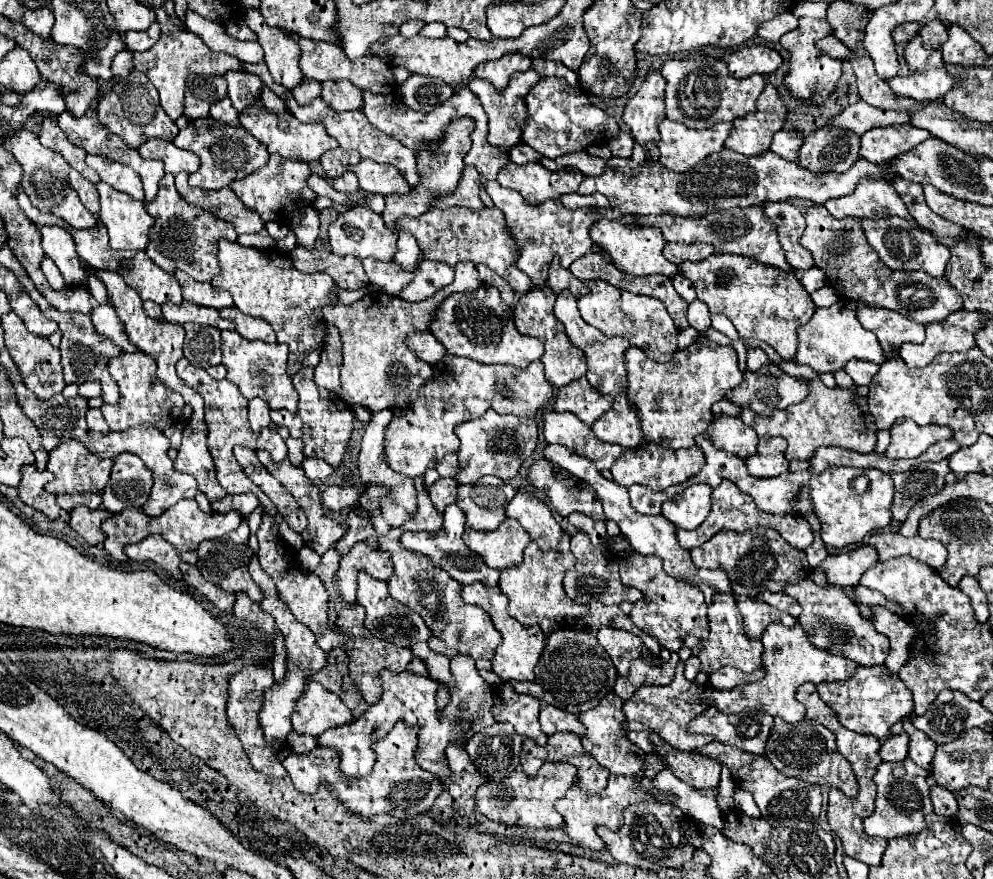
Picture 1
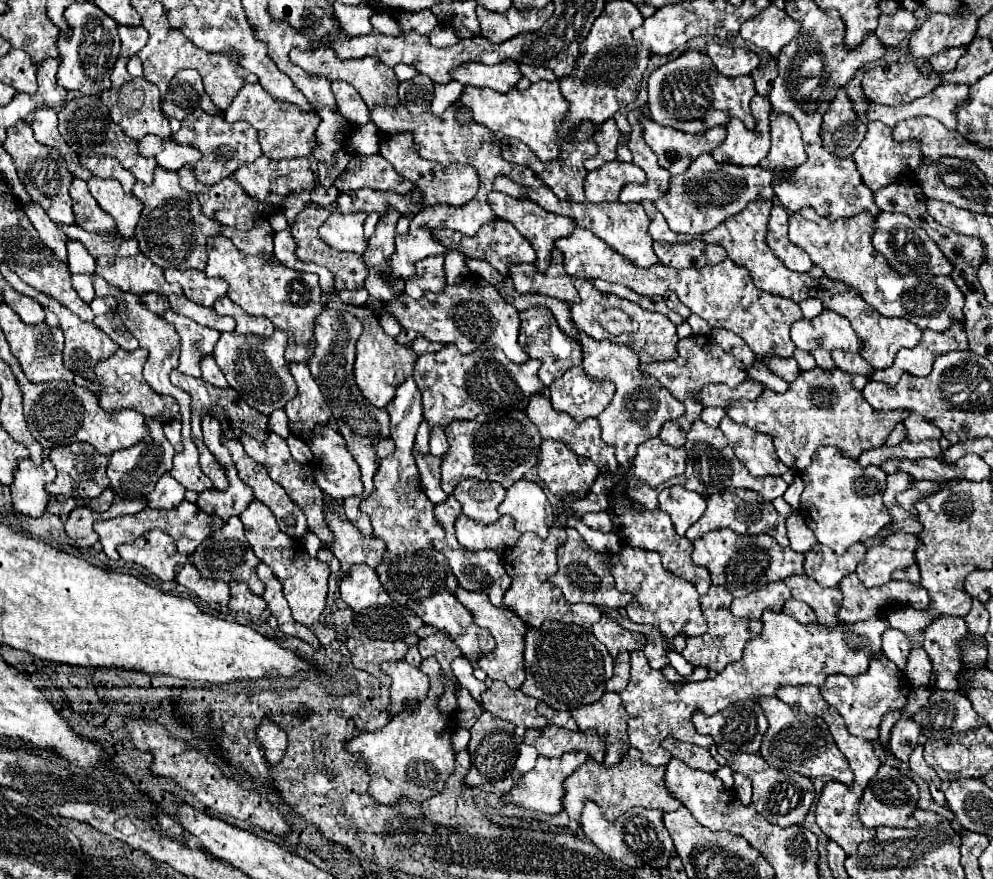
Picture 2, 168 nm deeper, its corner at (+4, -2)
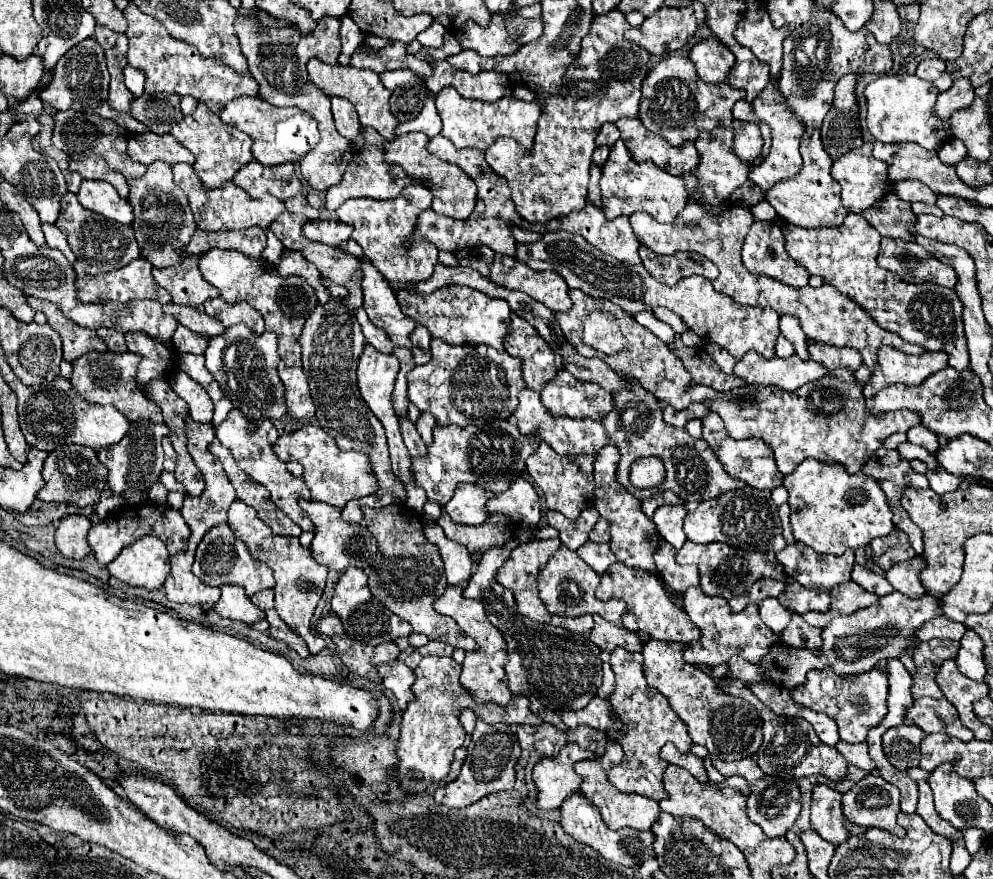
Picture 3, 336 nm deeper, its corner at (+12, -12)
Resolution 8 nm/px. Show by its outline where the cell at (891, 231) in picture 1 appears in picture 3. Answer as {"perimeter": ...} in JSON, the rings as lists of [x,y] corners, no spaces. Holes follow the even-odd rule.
{"perimeter":[[[886,238],[882,240],[882,250],[878,256],[878,264],[896,272],[902,280],[908,282],[934,282],[940,286],[954,288],[956,286],[956,270],[948,264],[936,260],[930,252],[914,242]]]}

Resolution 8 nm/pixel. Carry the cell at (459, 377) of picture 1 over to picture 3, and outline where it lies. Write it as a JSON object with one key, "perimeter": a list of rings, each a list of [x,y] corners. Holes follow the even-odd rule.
{"perimeter":[[[432,338],[430,342],[432,360],[424,366],[416,366],[408,372],[408,398],[418,406],[420,412],[432,412],[438,424],[458,424],[470,426],[480,424],[480,420],[504,420],[514,414],[518,406],[518,392],[526,388],[522,380],[522,364],[518,358],[510,356],[506,350],[494,350],[484,344],[460,344],[452,346],[440,338]]]}

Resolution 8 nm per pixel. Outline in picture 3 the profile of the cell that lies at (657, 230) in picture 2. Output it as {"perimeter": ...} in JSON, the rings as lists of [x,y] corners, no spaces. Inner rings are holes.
{"perimeter":[[[688,202],[684,212],[680,212],[680,216],[672,224],[660,224],[646,212],[632,214],[630,224],[632,224],[638,240],[658,254],[672,254],[672,252],[680,252],[680,250],[694,250],[694,252],[704,254],[720,270],[720,276],[712,282],[716,292],[730,296],[732,300],[736,300],[742,306],[762,306],[762,308],[768,306],[768,308],[776,310],[780,316],[792,314],[800,320],[800,326],[810,340],[818,340],[818,342],[826,342],[826,344],[834,344],[834,346],[856,348],[856,350],[860,350],[864,364],[868,364],[870,368],[878,360],[880,346],[892,346],[904,354],[914,354],[914,356],[920,356],[926,352],[924,348],[920,348],[916,344],[908,344],[900,336],[880,328],[868,316],[868,312],[864,312],[864,308],[860,308],[854,300],[850,300],[848,296],[838,292],[828,282],[824,282],[820,288],[812,288],[812,286],[792,288],[782,282],[776,282],[774,278],[756,276],[756,274],[750,274],[748,270],[744,270],[744,264],[740,260],[740,242],[744,242],[744,236],[748,234],[748,228],[752,226],[752,214],[748,208],[736,206],[736,208],[724,210],[720,216],[708,216],[708,212],[702,206],[698,206],[696,202]]]}

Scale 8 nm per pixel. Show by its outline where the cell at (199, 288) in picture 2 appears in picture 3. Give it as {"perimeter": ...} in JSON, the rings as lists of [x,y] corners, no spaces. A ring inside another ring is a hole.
{"perimeter":[[[184,256],[184,260],[172,268],[152,268],[152,276],[172,294],[172,302],[202,310],[204,300],[216,298],[220,292],[202,278],[198,260],[200,256]]]}

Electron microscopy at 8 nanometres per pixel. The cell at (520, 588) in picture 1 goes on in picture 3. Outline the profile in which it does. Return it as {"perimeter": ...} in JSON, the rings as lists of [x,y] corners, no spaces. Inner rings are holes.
{"perimeter":[[[552,538],[552,540],[538,540],[538,542],[526,542],[526,544],[520,544],[518,548],[512,550],[510,558],[498,568],[496,572],[496,582],[510,588],[514,592],[514,598],[516,598],[516,604],[518,604],[518,612],[526,618],[532,618],[532,620],[538,620],[538,622],[544,622],[544,624],[556,624],[556,626],[564,626],[568,630],[576,630],[576,632],[586,632],[592,628],[590,624],[590,616],[584,616],[584,618],[562,618],[562,616],[554,616],[554,614],[548,614],[546,606],[542,604],[540,596],[538,596],[538,584],[536,584],[536,576],[540,572],[540,566],[544,566],[548,562],[548,558],[558,550],[560,546],[560,540],[558,538]]]}

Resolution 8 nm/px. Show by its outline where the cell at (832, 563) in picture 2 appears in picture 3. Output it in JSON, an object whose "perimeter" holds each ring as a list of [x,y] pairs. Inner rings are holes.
{"perimeter":[[[790,544],[776,554],[778,562],[784,566],[784,572],[792,576],[806,588],[824,588],[830,590],[836,584],[848,582],[854,566],[854,550],[848,548],[840,556],[818,554],[806,544]]]}

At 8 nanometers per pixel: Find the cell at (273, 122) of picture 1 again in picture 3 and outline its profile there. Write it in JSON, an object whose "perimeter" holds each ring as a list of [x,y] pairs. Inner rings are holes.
{"perimeter":[[[240,96],[232,100],[222,112],[220,120],[224,124],[230,124],[242,132],[246,132],[252,140],[252,154],[258,162],[264,166],[276,166],[284,162],[298,162],[306,152],[310,152],[320,136],[318,136],[318,124],[308,112],[300,108],[278,108],[272,106],[260,98],[250,98],[250,96]]]}

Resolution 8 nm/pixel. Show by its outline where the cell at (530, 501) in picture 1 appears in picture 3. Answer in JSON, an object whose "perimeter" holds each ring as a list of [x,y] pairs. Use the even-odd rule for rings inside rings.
{"perimeter":[[[524,478],[516,480],[506,492],[494,494],[488,500],[486,508],[490,514],[502,512],[512,522],[522,524],[518,528],[536,528],[540,522],[540,498],[534,486]]]}

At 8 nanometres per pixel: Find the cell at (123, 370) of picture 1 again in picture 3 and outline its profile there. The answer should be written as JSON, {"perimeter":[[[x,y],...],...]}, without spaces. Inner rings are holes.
{"perimeter":[[[86,352],[80,360],[74,362],[74,372],[72,372],[72,386],[78,390],[82,398],[94,404],[112,404],[118,412],[122,412],[130,422],[132,420],[152,420],[156,424],[162,424],[162,412],[160,408],[148,400],[136,384],[136,366],[140,362],[138,354],[132,352]]]}

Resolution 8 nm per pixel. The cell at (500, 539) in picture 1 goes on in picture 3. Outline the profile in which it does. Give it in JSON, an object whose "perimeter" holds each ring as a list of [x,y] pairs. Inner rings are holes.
{"perimeter":[[[442,510],[440,520],[436,520],[438,526],[442,526],[444,534],[468,548],[468,552],[478,552],[478,550],[490,550],[492,546],[502,546],[506,540],[512,536],[512,526],[506,522],[508,518],[500,512],[490,514],[488,522],[480,526],[462,526],[452,522],[452,518]]]}

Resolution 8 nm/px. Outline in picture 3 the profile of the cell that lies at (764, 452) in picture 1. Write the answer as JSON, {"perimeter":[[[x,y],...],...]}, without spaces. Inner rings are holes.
{"perimeter":[[[708,412],[708,416],[702,418],[702,438],[708,442],[708,446],[714,450],[716,458],[720,460],[720,464],[724,466],[724,470],[746,482],[752,488],[760,488],[760,490],[774,490],[778,486],[782,486],[782,472],[778,472],[772,450],[768,448],[768,444],[764,444],[762,440],[734,440],[728,436],[724,422],[720,420],[720,416],[716,416],[716,412]]]}

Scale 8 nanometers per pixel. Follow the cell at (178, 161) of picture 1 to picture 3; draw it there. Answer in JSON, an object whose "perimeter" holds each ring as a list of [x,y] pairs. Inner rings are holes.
{"perimeter":[[[132,134],[128,140],[128,156],[140,164],[152,164],[154,160],[162,160],[166,164],[194,164],[194,154],[178,144],[170,134]]]}

